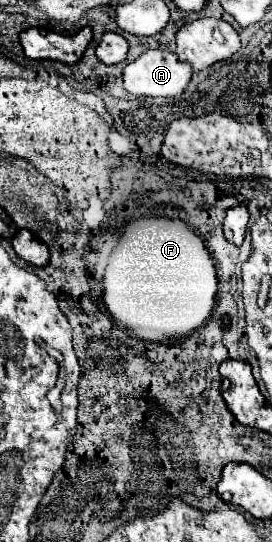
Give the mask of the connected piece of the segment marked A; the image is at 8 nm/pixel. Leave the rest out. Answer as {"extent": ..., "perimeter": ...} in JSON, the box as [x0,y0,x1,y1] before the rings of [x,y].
{"extent":[123,50,191,96],"perimeter":[[[147,50],[123,70],[123,86],[135,96],[181,96],[191,82],[191,64],[181,62],[175,52]]]}

